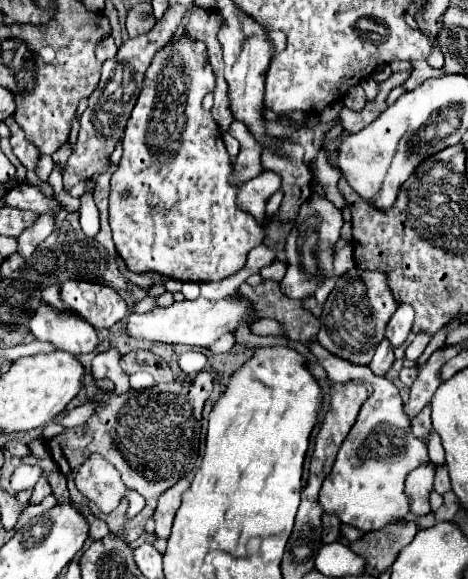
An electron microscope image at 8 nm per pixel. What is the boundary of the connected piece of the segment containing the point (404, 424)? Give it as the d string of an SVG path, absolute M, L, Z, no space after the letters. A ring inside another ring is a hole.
M313 342L309 348L330 380L339 383L364 380L373 386L373 394L365 402L365 408L361 408L355 426L341 444L331 474L323 480L319 504L327 514L337 516L343 524L351 524L363 532L381 530L391 522L391 518L403 518L409 512L409 500L403 494L403 484L415 466L429 460L427 446L409 432L409 416L403 412L399 388L391 380L373 374L368 365L356 365L331 354L321 344ZM367 444L387 444L391 454L385 456L379 450L371 450Z

